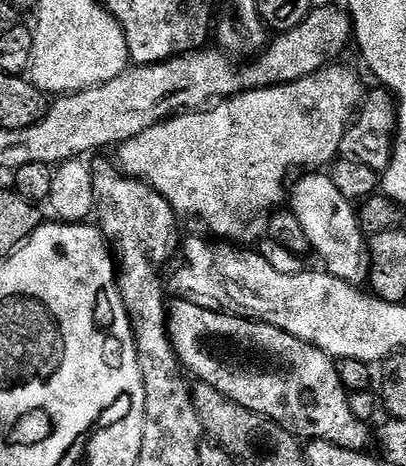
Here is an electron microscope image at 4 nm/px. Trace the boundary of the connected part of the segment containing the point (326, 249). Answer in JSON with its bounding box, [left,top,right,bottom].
[290,174,370,285]

